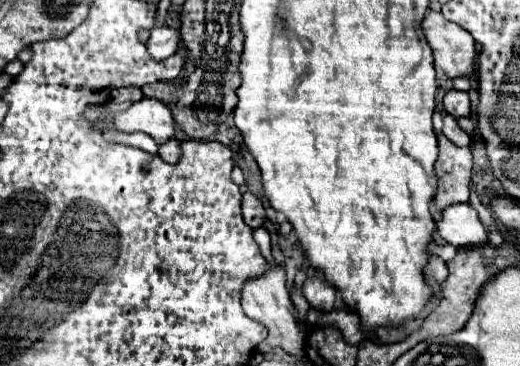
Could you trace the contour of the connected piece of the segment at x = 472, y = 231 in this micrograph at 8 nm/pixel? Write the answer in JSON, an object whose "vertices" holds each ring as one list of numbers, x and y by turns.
{"vertices":[[444,210,436,226,440,236,456,248,484,246,488,242,488,234,476,210]]}

